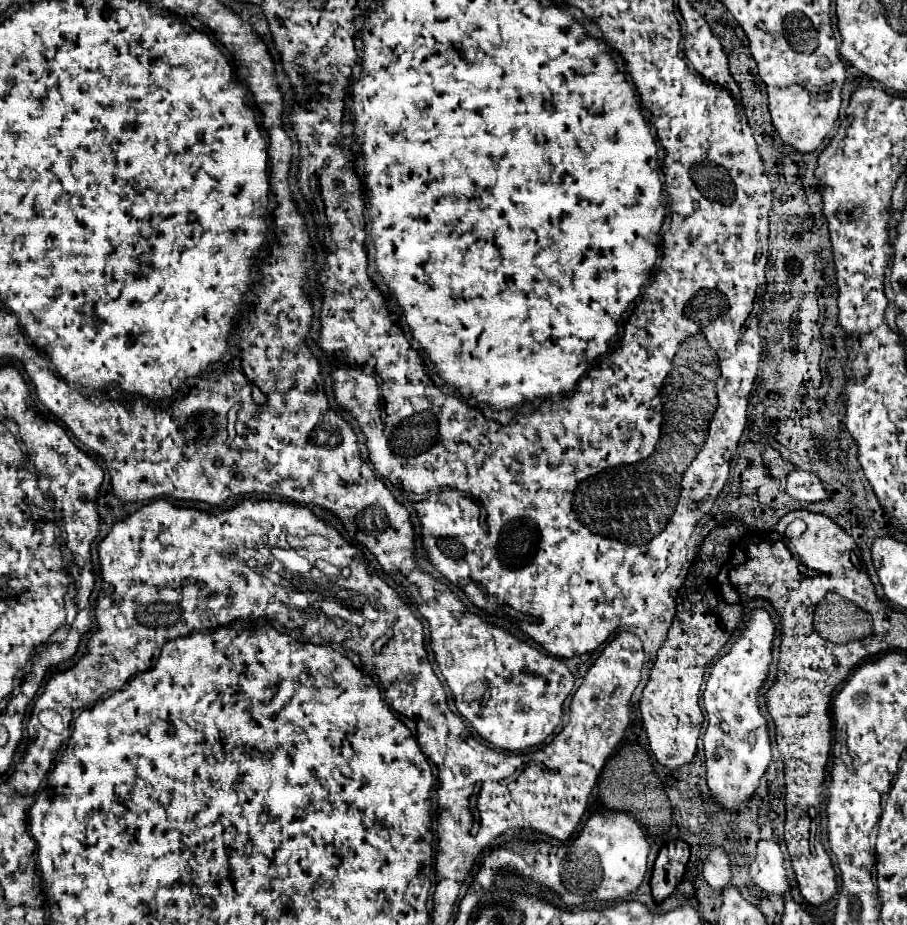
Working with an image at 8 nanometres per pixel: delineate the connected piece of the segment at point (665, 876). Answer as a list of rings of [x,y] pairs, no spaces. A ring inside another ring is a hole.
[[[670,840],[660,848],[650,880],[652,896],[656,902],[662,902],[668,894],[672,894],[672,890],[676,890],[684,876],[688,856],[690,852],[684,840]]]

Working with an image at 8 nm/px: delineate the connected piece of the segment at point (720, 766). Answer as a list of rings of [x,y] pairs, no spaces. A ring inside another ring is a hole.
[[[754,608],[752,616],[730,648],[714,666],[704,690],[704,710],[708,727],[704,734],[706,752],[706,778],[718,804],[728,810],[736,810],[742,802],[754,796],[758,780],[764,776],[770,760],[770,734],[768,722],[758,706],[758,690],[768,678],[772,662],[774,622],[764,608]]]

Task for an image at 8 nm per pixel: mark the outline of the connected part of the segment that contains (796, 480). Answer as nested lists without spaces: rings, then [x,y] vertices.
[[[796,470],[788,476],[788,486],[786,492],[798,500],[806,502],[820,502],[820,500],[830,500],[832,492],[828,492],[822,484],[822,480],[814,472],[804,472]]]

